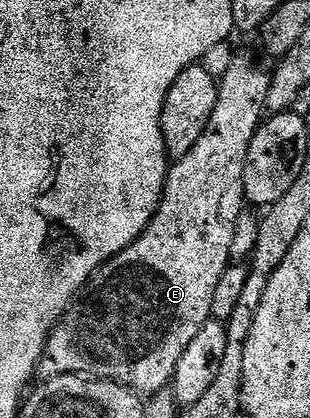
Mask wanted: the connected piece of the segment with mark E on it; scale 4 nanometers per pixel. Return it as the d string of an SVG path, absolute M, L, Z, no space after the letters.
M236 58L224 76L219 77L214 114L210 114L210 123L202 138L169 167L160 204L144 231L126 246L126 250L101 264L84 285L82 295L68 305L60 323L52 327L38 365L41 377L87 376L113 380L148 398L165 391L173 383L183 352L212 319L214 290L218 290L218 282L222 282L230 267L228 259L236 244L236 223L240 220L246 195L244 171L248 165L248 151L266 116L270 79L268 72L255 66L252 60Z

